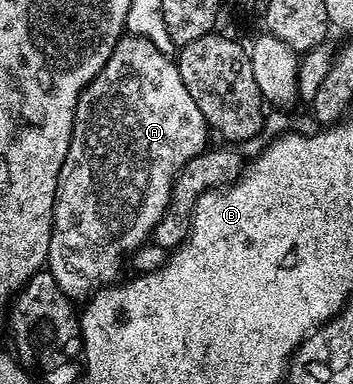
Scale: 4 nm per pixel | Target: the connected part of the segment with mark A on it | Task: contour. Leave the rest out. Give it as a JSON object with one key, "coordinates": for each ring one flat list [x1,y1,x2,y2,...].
{"coordinates":[[128,33,122,35,120,41,115,45,111,57,107,57,107,65,103,65,101,72,83,88,81,96,77,99,71,145,67,149,67,157,63,161,63,169,59,173,59,181,55,189,53,228,51,229,49,258,47,260,47,270,51,273,51,277,55,277,59,289,63,289,63,293,68,299,74,301,88,300,94,291,118,282,120,275,117,274,121,271,121,255,127,254,128,251,136,252,141,244,144,244,152,236,157,222,164,217,168,208,169,198,172,196,173,179,177,172,183,169,187,161,191,161,197,154,206,150,205,131,207,132,207,124,203,113,199,113,199,105,195,105,191,93,187,93,187,85,183,85,183,77,179,77,176,62,170,56,168,59,156,46,160,47,151,39,141,39,137,35]]}

